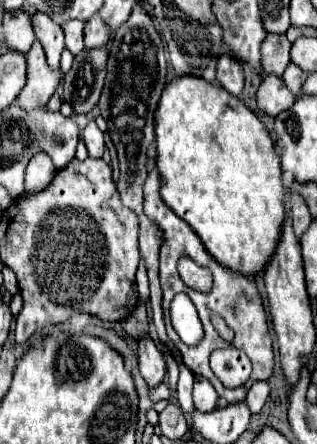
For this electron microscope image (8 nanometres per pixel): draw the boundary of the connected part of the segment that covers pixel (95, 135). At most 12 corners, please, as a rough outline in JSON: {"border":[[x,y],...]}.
{"border":[[94,120],[84,128],[82,140],[90,158],[102,158],[104,134]]}

